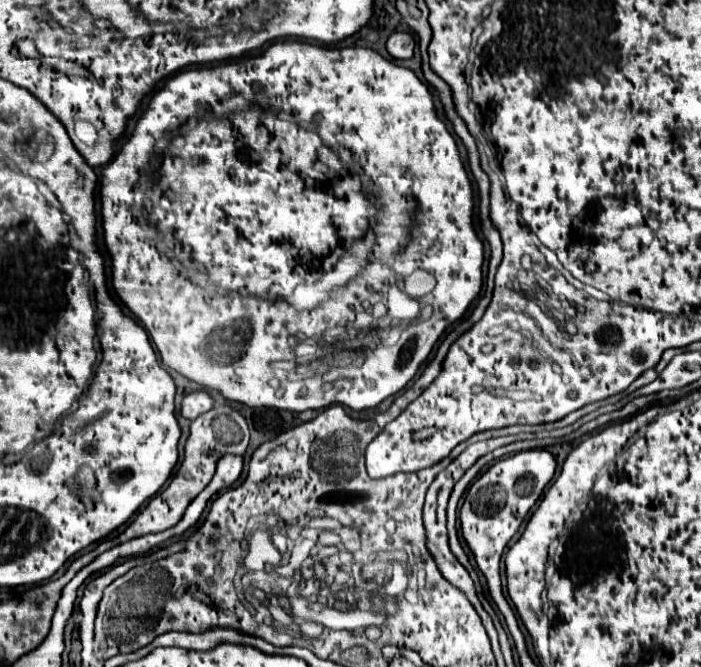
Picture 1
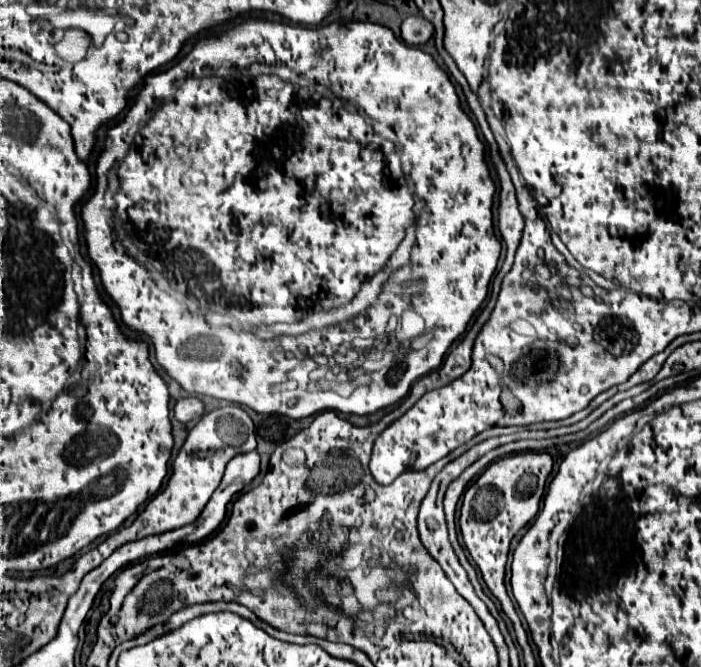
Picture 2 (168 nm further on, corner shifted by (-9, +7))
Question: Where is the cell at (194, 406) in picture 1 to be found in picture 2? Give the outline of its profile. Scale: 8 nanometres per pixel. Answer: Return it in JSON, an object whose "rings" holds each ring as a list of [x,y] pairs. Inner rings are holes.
{"rings":[[[184,397],[174,407],[174,417],[182,423],[194,421],[204,415],[204,403],[198,397]]]}

